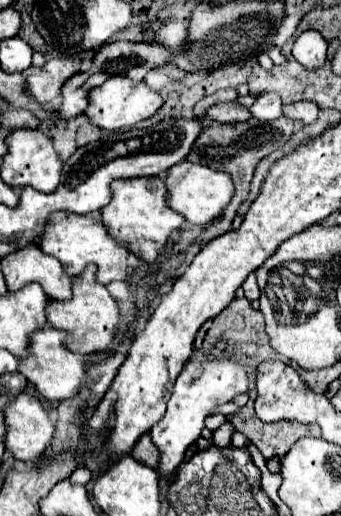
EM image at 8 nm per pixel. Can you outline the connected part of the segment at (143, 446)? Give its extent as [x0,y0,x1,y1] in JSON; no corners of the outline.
[131,433,159,469]

